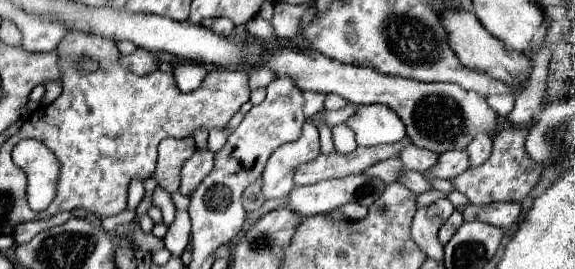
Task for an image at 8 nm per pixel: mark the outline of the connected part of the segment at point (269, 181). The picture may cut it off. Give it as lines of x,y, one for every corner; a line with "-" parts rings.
306,119
298,141
284,143
268,159
268,165
262,173
264,197
278,199
278,197
288,195
294,189
292,177
294,177
296,169
318,157
318,153
320,153
318,145
320,145
318,129
314,127
314,123
310,119

